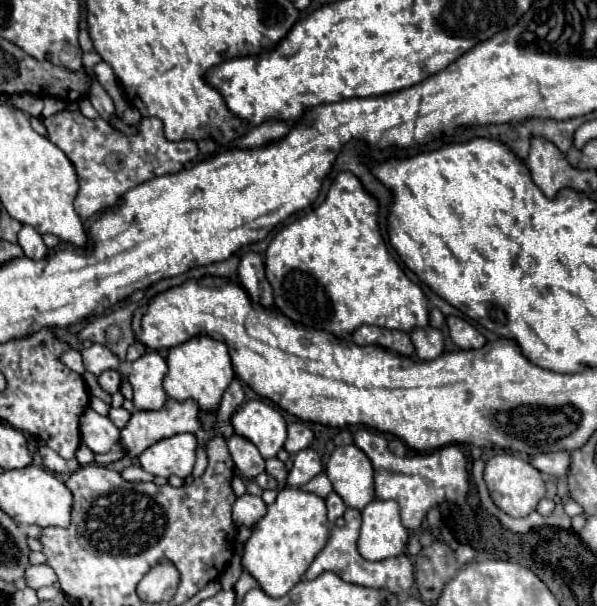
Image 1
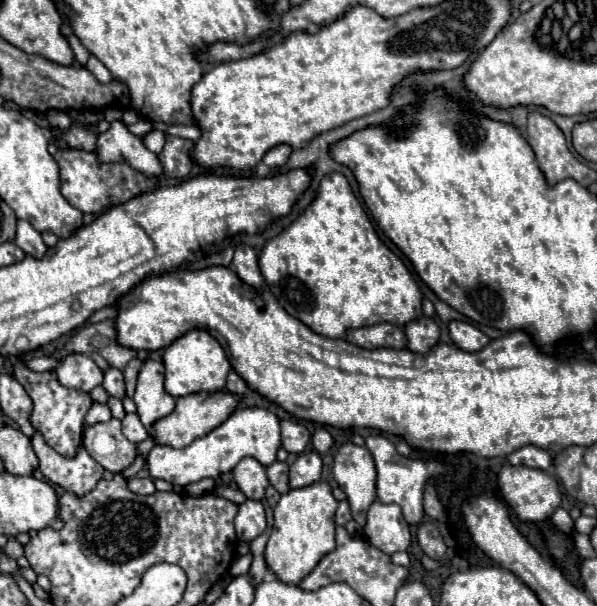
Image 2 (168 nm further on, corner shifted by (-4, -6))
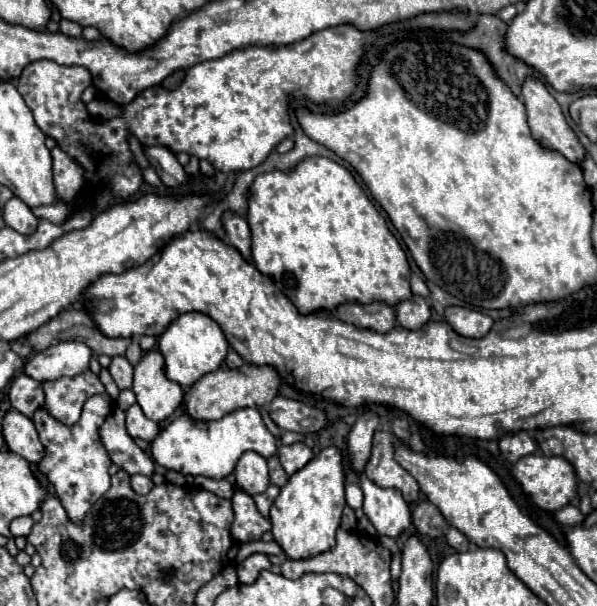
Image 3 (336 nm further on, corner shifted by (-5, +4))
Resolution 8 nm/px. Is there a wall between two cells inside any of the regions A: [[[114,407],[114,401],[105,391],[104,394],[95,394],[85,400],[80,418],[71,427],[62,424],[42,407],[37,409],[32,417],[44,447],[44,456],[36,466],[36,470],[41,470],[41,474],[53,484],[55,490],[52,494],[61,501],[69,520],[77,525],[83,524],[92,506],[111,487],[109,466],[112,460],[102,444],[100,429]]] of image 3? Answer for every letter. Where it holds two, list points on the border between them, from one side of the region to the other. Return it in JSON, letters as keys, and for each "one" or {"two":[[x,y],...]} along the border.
{"A":"one"}

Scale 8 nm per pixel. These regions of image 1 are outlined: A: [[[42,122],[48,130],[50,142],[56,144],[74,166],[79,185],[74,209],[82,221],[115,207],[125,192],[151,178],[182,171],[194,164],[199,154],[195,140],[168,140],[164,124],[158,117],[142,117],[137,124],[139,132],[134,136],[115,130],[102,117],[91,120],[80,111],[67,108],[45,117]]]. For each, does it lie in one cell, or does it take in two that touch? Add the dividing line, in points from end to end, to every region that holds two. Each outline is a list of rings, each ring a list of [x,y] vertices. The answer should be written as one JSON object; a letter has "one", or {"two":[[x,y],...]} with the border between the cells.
{"A":"one"}

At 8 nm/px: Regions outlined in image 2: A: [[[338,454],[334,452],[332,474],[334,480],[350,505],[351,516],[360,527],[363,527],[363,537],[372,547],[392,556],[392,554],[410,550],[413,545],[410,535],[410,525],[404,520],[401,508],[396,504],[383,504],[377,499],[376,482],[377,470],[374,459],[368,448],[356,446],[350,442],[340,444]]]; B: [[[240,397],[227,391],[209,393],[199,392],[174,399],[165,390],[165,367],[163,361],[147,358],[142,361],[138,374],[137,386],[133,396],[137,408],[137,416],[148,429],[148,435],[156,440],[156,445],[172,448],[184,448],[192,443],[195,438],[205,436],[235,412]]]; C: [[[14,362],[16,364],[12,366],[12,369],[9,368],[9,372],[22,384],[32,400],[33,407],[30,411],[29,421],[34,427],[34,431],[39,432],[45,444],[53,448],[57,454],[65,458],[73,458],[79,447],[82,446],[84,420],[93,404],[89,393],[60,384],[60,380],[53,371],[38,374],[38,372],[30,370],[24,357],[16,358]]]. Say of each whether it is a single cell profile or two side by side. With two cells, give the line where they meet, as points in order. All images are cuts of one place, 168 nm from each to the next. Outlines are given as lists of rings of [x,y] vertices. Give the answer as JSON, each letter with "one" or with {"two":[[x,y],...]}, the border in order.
{"A":{"two":[[377,499],[367,509],[363,527]]},"B":{"two":[[176,399],[174,407],[166,415],[158,419],[149,429]]},"C":"one"}

